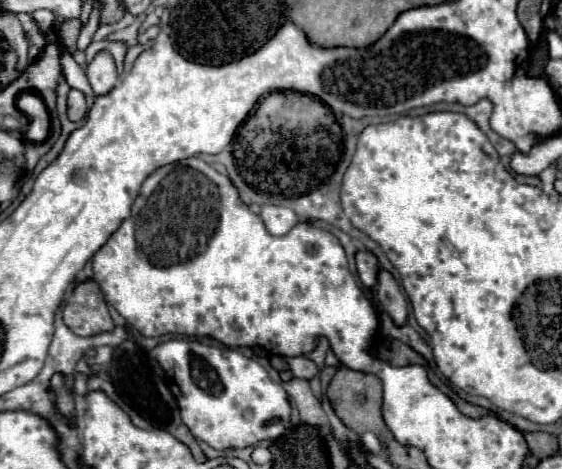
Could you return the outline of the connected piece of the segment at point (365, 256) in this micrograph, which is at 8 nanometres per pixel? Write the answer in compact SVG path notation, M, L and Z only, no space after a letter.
M359 251L355 255L355 261L357 261L357 273L359 273L359 279L365 287L373 287L375 281L377 281L377 273L379 273L379 263L377 263L377 257L369 251Z

